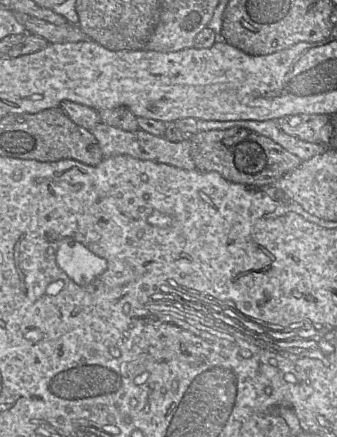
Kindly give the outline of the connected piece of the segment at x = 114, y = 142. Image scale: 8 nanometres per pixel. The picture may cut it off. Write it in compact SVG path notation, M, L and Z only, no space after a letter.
M98 122L90 131L96 138L104 158L129 155L139 160L150 160L184 170L196 169L196 165L190 155L190 140L186 136L180 142L171 142L163 136L152 135L140 128L129 132L103 122Z

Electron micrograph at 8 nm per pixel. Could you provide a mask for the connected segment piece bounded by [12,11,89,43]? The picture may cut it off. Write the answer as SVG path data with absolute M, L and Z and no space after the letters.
M12 12L16 20L26 28L27 33L40 36L48 43L79 42L89 39L78 25L55 25L23 12Z

